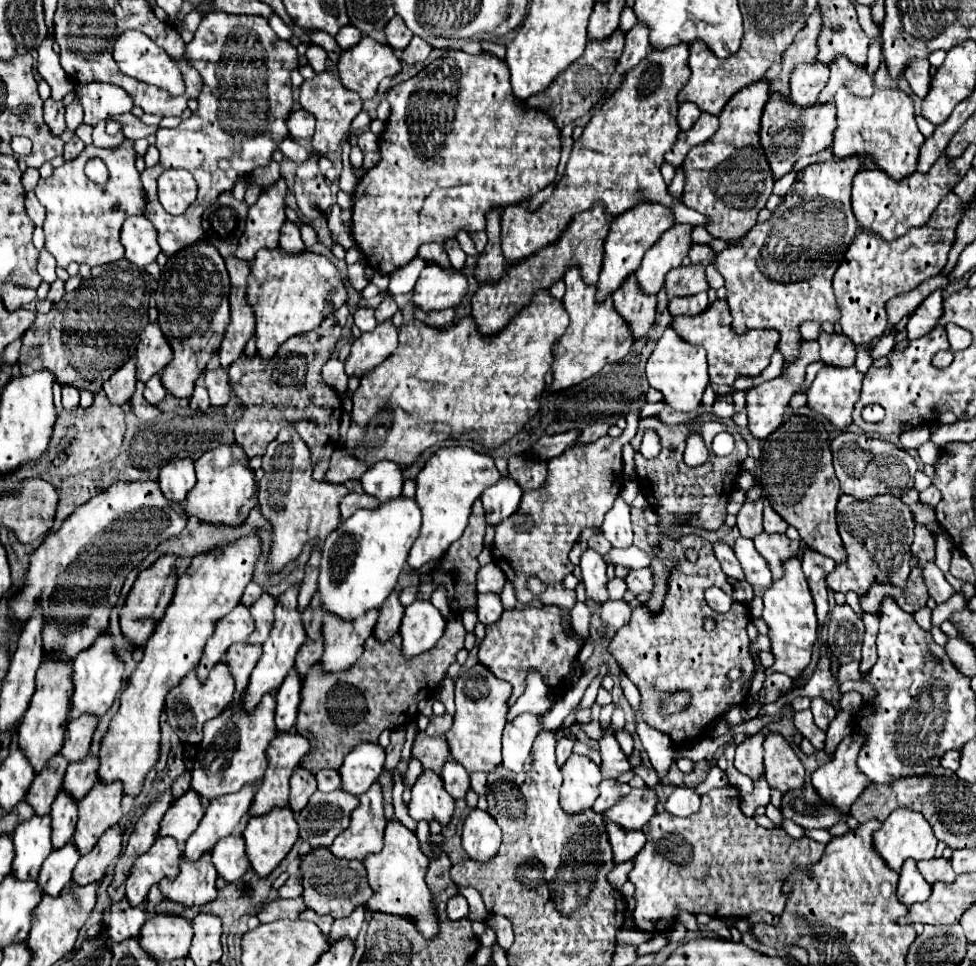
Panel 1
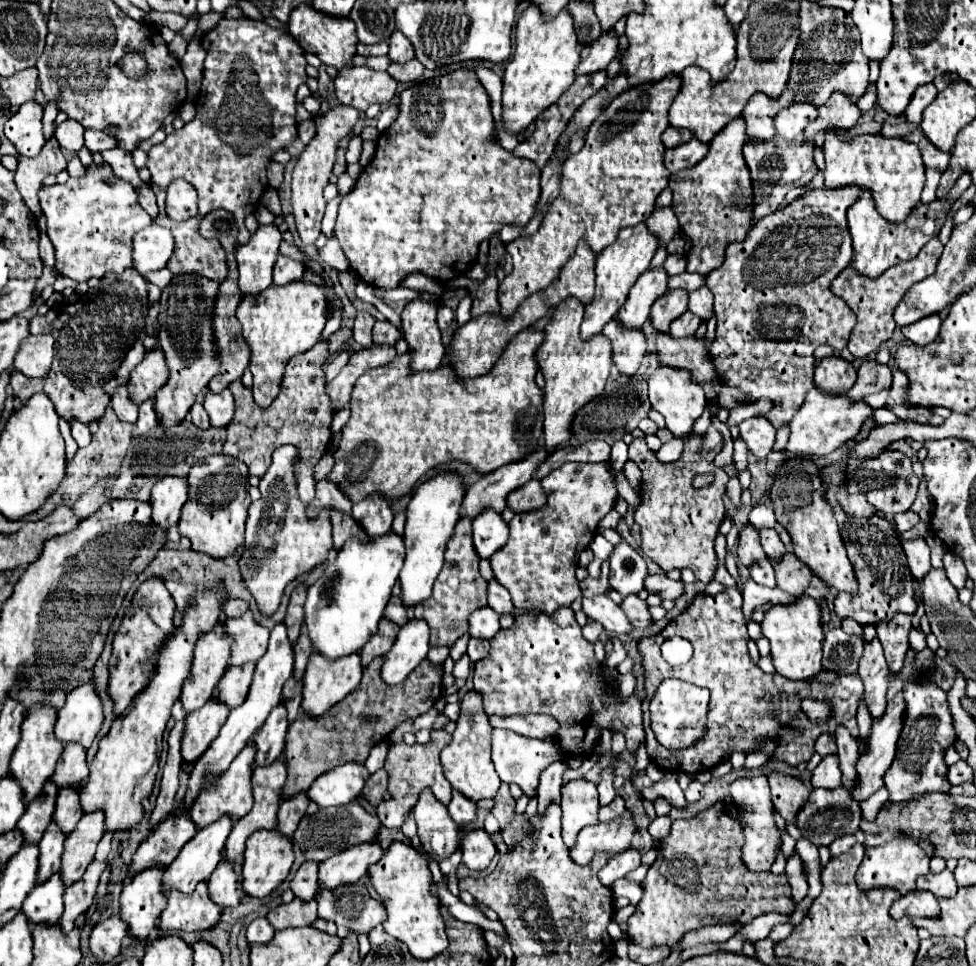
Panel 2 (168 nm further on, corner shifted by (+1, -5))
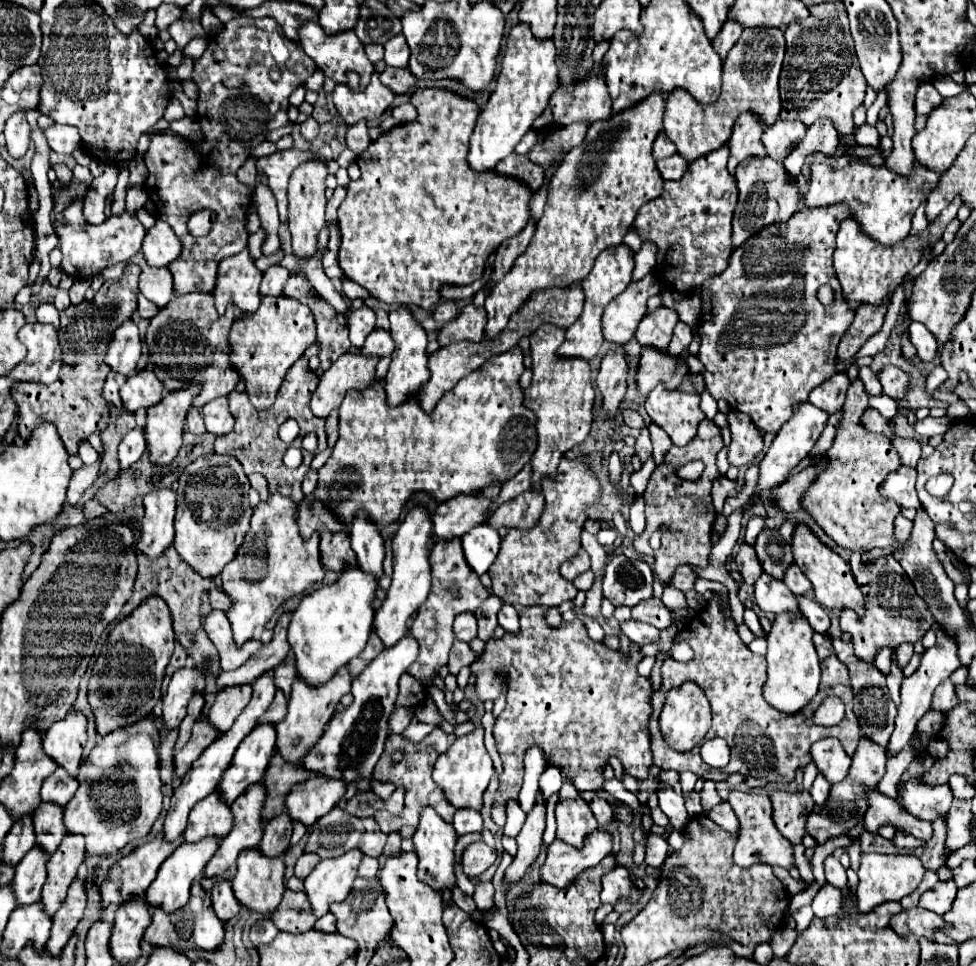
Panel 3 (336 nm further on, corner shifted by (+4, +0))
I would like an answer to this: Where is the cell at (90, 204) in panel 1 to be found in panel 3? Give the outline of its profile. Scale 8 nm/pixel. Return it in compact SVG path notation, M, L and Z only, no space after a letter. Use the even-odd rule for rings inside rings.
M77 195L75 199L67 203L67 207L57 215L53 223L55 233L59 237L59 249L63 253L61 271L77 279L93 277L99 273L99 269L109 267L109 265L129 263L131 257L139 253L139 247L145 235L145 227L141 225L141 221L127 209L121 215L107 217L101 225L87 223L83 215L83 203L85 203L85 197Z

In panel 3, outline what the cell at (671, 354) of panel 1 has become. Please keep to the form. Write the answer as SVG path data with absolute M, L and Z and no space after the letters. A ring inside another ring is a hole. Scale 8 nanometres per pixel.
M659 383L649 393L645 409L651 421L661 425L675 445L687 445L695 437L697 425L705 419L697 393L667 389L665 383Z

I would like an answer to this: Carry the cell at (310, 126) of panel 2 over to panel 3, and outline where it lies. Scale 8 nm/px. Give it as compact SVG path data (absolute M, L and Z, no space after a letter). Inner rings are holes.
M309 117L309 119L305 119L305 121L301 123L301 135L303 135L307 141L313 141L313 139L317 137L317 131L319 131L319 123L317 123L313 117Z

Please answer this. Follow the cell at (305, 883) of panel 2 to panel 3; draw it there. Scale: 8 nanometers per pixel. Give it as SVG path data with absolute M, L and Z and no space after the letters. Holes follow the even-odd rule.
M303 853L297 859L297 865L295 865L295 877L299 877L303 881L315 869L317 863L319 863L319 855L315 855L315 853Z

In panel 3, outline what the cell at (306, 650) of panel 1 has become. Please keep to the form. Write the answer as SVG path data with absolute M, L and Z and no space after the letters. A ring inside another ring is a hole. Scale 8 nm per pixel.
M277 691L271 707L267 709L267 715L263 715L259 723L279 723L283 721L285 715L287 715L287 697L281 691Z

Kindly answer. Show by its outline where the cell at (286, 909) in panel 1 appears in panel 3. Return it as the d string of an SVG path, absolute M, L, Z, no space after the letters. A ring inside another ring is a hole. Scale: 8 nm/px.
M285 889L279 907L271 915L271 921L275 923L275 927L279 931L303 933L307 929L313 929L317 917L315 917L315 913L311 909L311 903L309 903L309 899L303 891L293 893L293 891Z

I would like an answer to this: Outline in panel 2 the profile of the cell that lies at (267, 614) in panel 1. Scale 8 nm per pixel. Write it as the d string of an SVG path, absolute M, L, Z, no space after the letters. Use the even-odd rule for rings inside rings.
M244 612L236 618L226 618L224 628L234 640L230 666L242 666L246 662L256 662L264 656L268 644L268 628L262 628L254 622L252 612Z

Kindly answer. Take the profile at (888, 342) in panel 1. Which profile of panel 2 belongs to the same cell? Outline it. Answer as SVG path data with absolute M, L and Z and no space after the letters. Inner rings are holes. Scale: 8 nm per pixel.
M866 360L866 362L862 362L862 366L858 370L858 380L856 380L854 388L846 394L846 398L852 404L860 402L868 394L890 388L890 382L892 382L892 370L888 366L878 364L874 360Z

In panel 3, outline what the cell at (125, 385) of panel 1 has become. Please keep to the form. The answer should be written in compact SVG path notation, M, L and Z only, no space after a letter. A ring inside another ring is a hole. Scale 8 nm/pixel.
M127 321L113 333L113 341L109 343L105 363L113 373L131 375L137 371L139 357L141 357L139 329L133 321Z

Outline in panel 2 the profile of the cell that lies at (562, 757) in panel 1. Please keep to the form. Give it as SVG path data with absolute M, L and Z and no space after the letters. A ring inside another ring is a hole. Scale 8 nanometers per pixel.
M554 762L542 776L540 776L540 786L538 786L538 814L546 812L546 808L552 802L560 802L560 786L562 786L562 774L566 766L562 762Z

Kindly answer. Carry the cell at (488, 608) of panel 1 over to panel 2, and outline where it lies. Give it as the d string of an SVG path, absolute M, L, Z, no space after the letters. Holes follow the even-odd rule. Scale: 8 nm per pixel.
M478 608L478 612L472 612L470 614L470 630L468 634L472 638L494 638L496 632L500 630L500 624L498 624L498 614L492 610L492 608Z

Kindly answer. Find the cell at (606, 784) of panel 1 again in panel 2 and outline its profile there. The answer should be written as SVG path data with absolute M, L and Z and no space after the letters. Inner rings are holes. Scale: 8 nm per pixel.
M614 798L612 804L600 808L600 820L602 822L610 822L610 820L618 818L622 812L624 812L624 800L622 798Z

